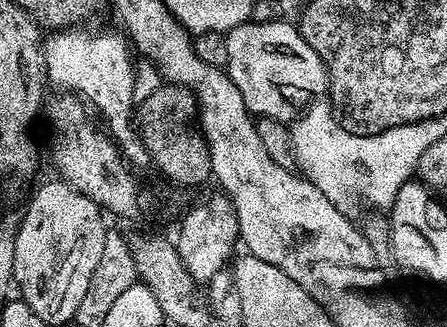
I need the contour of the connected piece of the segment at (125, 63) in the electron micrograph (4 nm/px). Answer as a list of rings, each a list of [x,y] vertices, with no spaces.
[[[73,26],[56,30],[43,41],[44,71],[49,85],[57,84],[60,90],[80,97],[93,113],[104,119],[103,127],[120,149],[129,165],[149,163],[148,151],[134,127],[134,52],[123,31],[87,32],[87,27]]]

